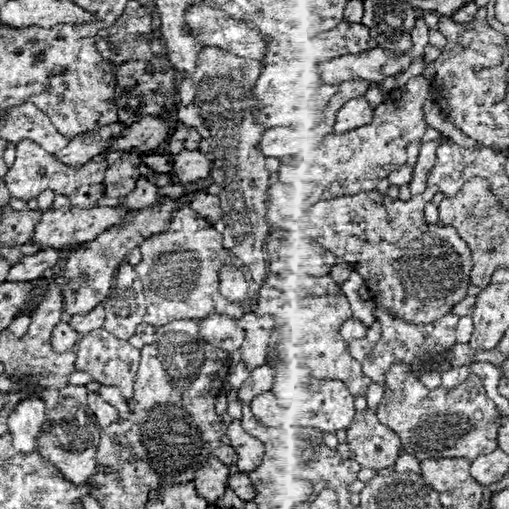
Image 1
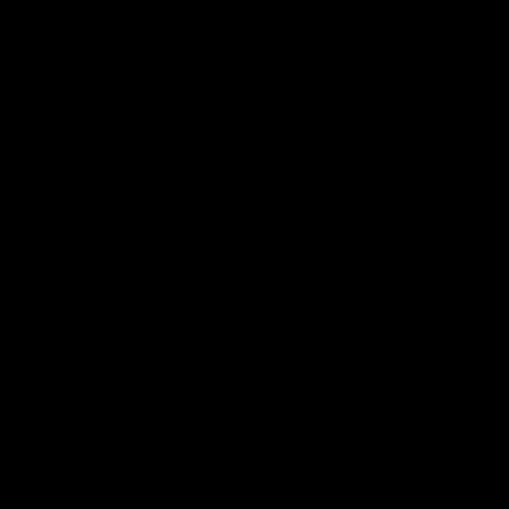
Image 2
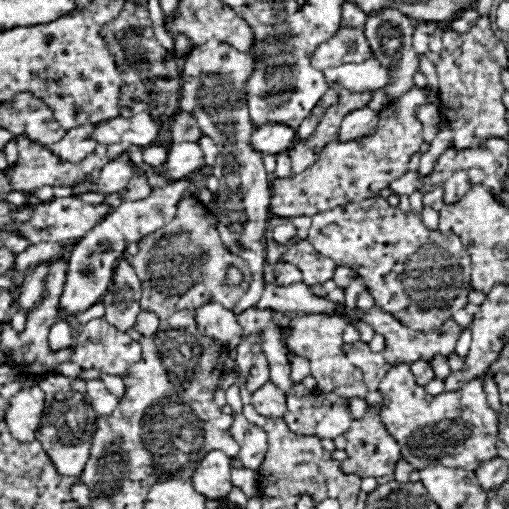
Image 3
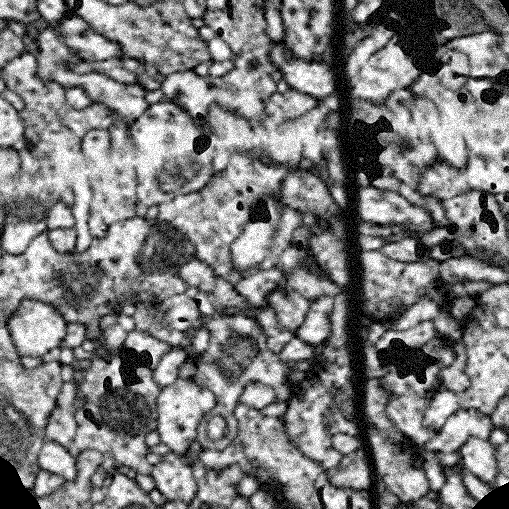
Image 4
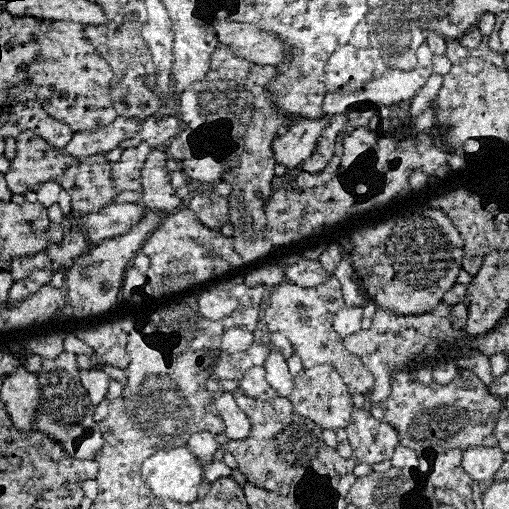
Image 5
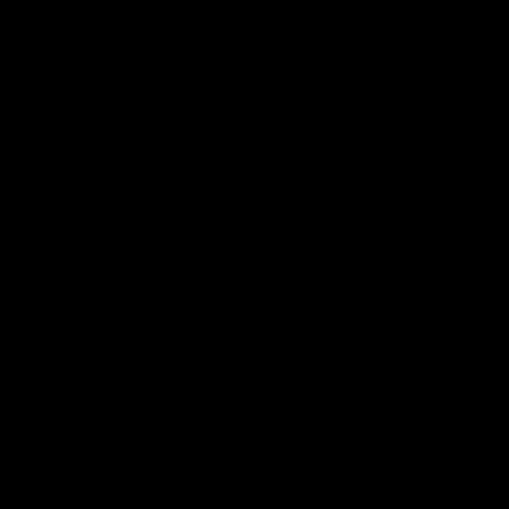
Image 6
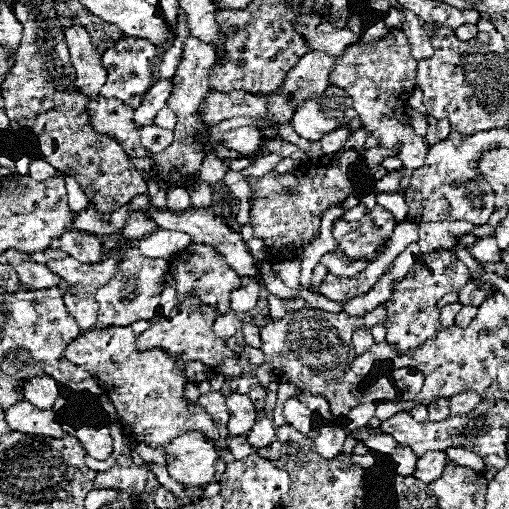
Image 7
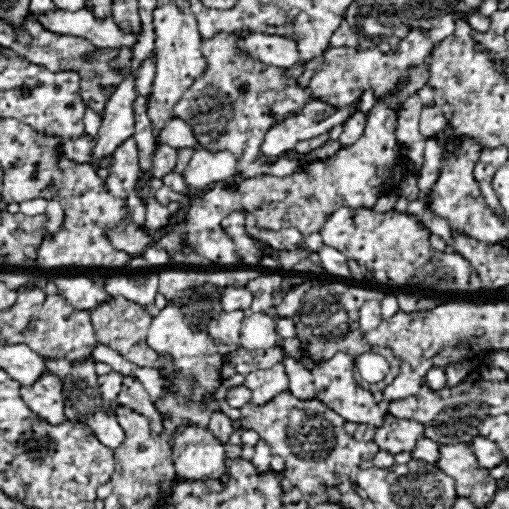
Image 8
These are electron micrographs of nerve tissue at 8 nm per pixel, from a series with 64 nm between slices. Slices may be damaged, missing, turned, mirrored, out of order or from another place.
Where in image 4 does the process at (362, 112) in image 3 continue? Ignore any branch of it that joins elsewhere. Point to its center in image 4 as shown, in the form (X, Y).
(409, 250)

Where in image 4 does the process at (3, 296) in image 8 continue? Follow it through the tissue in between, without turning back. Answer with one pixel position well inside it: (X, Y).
(76, 99)

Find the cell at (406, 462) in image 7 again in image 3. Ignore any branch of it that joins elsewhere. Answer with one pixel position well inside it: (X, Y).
(371, 452)

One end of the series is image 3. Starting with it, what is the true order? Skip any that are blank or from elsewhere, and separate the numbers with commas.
3, 1, 5, 4, 8, 7

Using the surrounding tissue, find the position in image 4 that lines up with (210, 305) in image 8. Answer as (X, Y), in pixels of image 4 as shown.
(176, 258)

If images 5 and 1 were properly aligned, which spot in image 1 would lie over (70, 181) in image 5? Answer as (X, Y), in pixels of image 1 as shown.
(67, 182)

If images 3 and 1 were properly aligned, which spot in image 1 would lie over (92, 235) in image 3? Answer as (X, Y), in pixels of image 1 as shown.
(92, 243)

